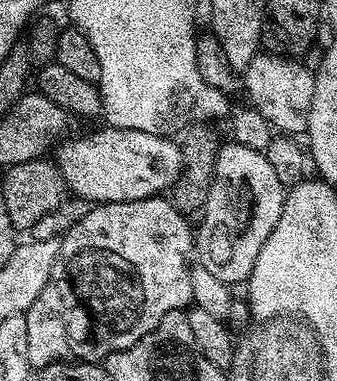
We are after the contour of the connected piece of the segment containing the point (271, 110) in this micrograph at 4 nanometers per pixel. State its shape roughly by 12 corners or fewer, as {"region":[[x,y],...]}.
{"region":[[258,52],[242,72],[248,104],[285,135],[308,130],[314,77]]}

